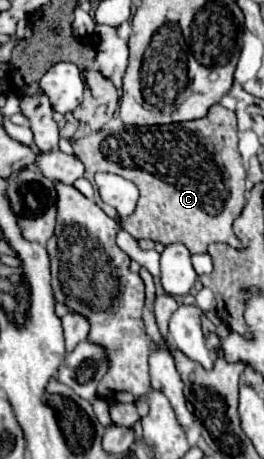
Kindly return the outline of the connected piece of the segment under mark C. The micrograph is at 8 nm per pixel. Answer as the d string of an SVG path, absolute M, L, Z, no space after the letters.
M213 105L201 119L181 121L153 127L117 127L113 131L91 133L73 141L75 157L85 165L85 179L93 183L97 171L117 173L131 179L139 189L139 203L131 217L121 221L123 229L133 239L151 239L163 245L185 243L191 253L205 253L211 243L227 243L235 249L245 245L233 233L233 221L245 205L245 167L237 149L237 119L235 113L223 105Z

